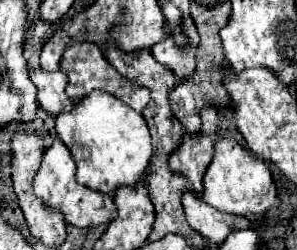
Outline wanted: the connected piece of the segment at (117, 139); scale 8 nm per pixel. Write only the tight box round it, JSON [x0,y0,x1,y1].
[55,91,153,195]

